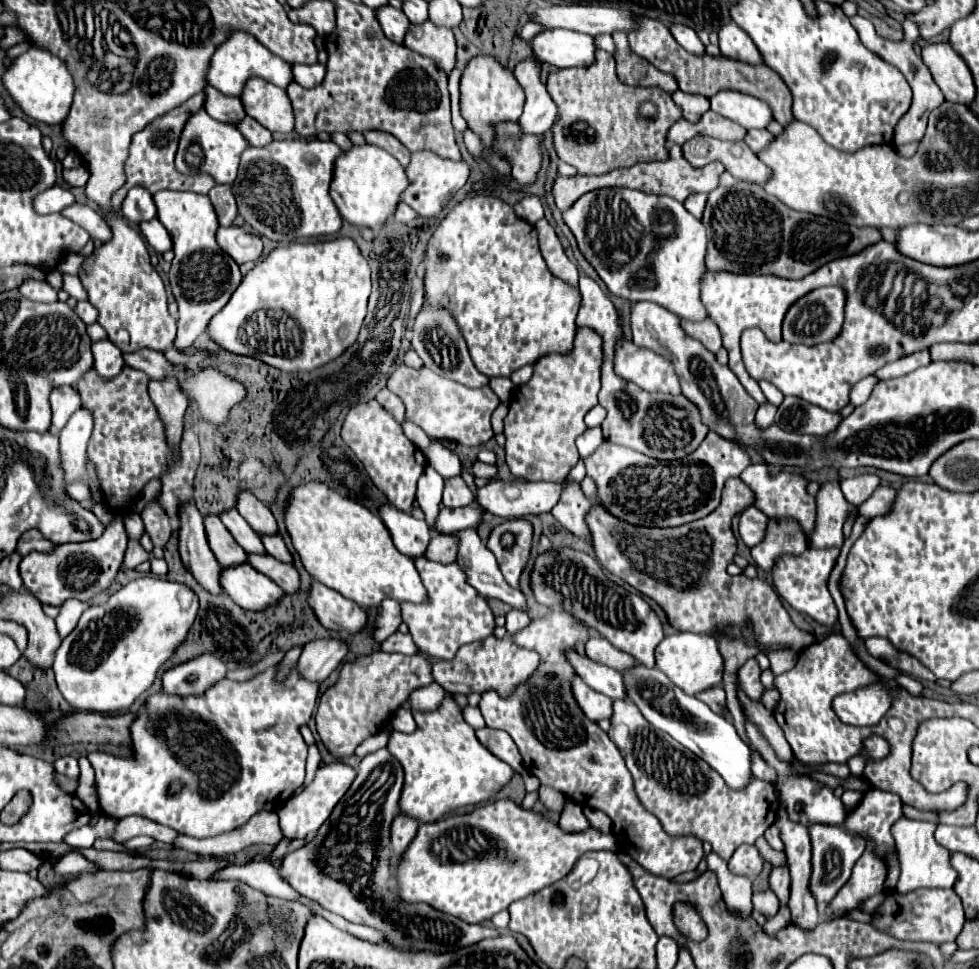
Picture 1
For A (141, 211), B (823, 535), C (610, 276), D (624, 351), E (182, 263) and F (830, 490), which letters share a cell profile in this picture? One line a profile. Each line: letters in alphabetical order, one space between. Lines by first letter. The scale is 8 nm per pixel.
A
B F
C
D
E

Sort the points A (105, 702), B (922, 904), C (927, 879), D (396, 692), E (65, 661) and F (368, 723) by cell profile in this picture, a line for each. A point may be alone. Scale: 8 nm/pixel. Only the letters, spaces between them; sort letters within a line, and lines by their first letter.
A E
B
C
D F

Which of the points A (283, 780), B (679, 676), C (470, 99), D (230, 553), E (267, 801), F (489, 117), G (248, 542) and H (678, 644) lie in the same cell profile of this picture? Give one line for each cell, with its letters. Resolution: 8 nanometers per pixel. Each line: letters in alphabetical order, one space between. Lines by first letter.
A E
B H
C F
D
G

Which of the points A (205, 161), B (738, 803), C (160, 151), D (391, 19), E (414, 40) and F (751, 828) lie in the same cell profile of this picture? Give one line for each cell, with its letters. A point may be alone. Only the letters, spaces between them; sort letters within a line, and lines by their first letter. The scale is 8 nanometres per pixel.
A
B F
C
D
E

